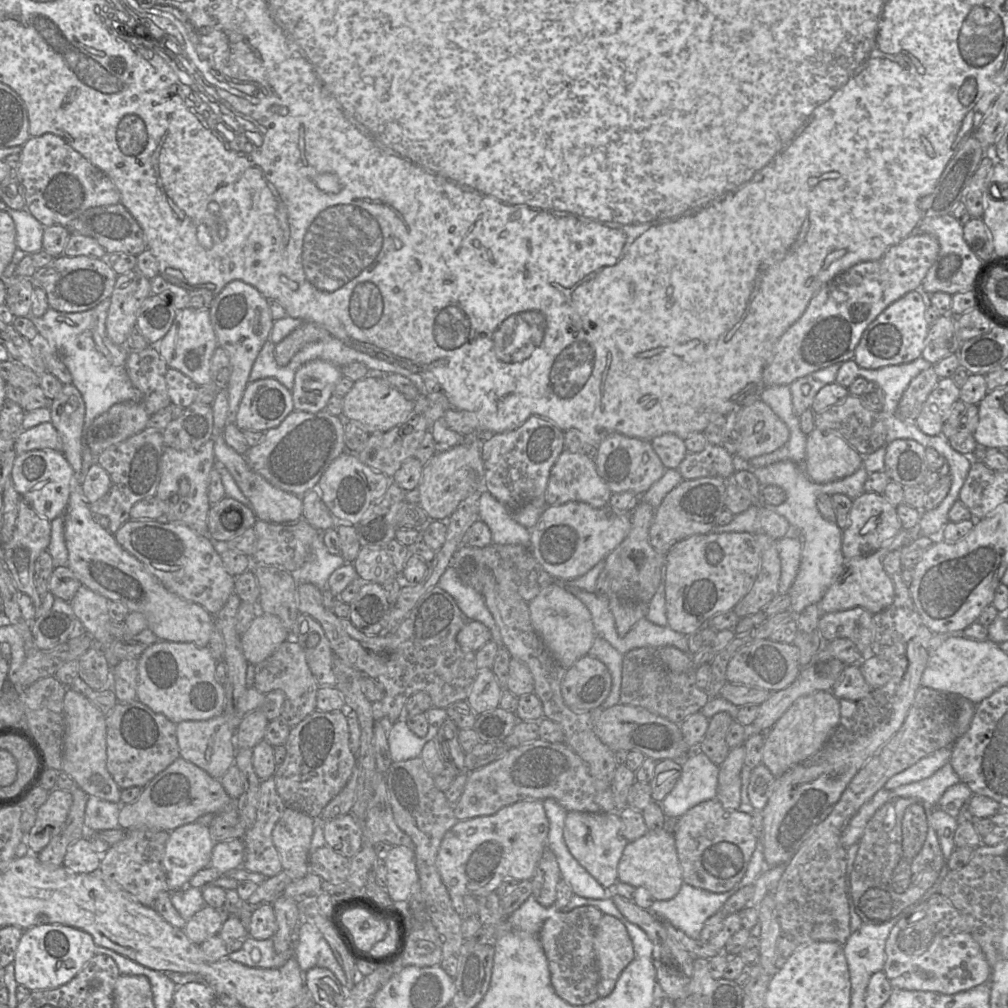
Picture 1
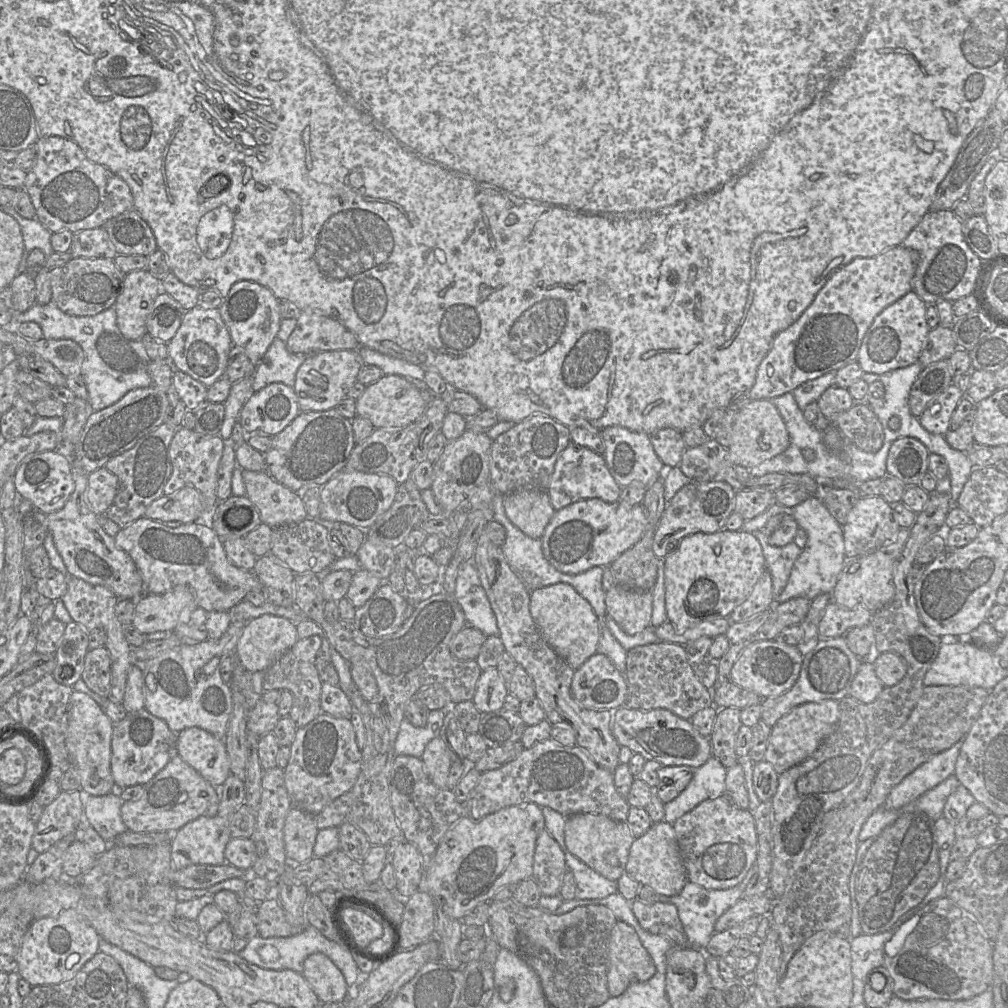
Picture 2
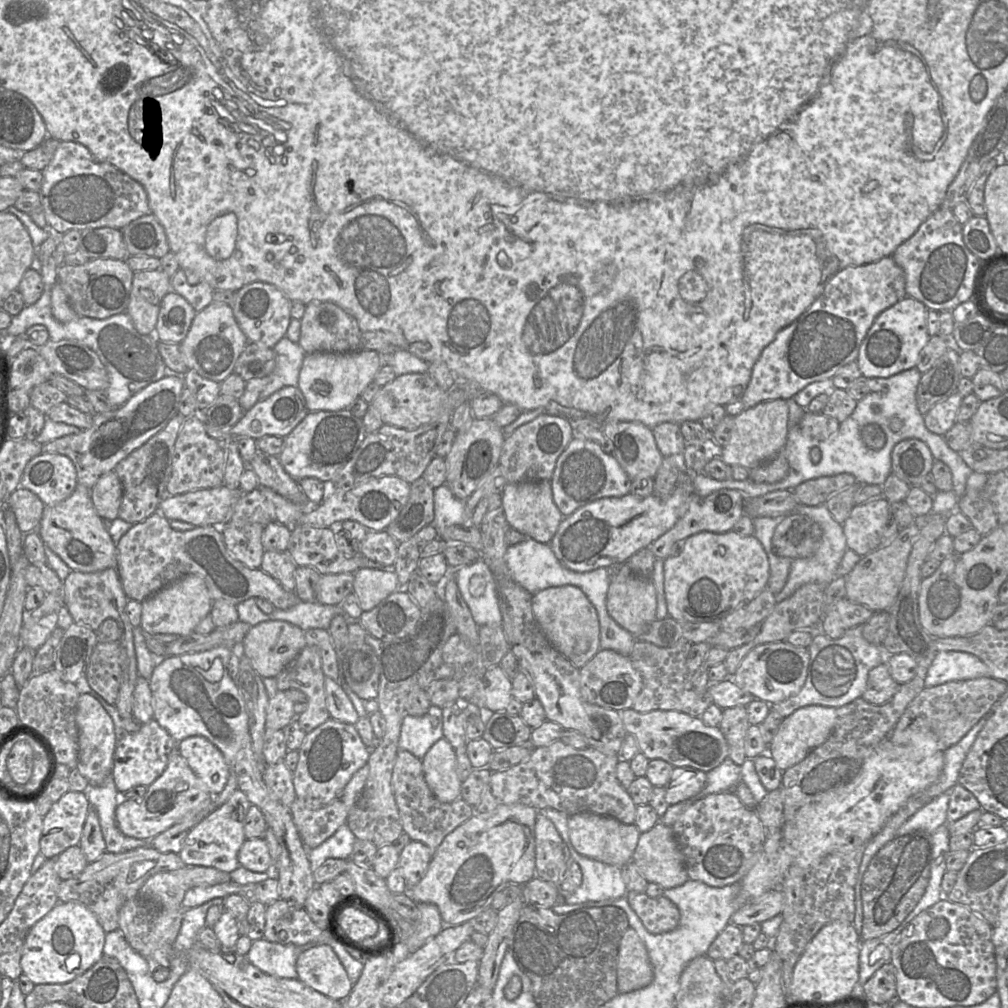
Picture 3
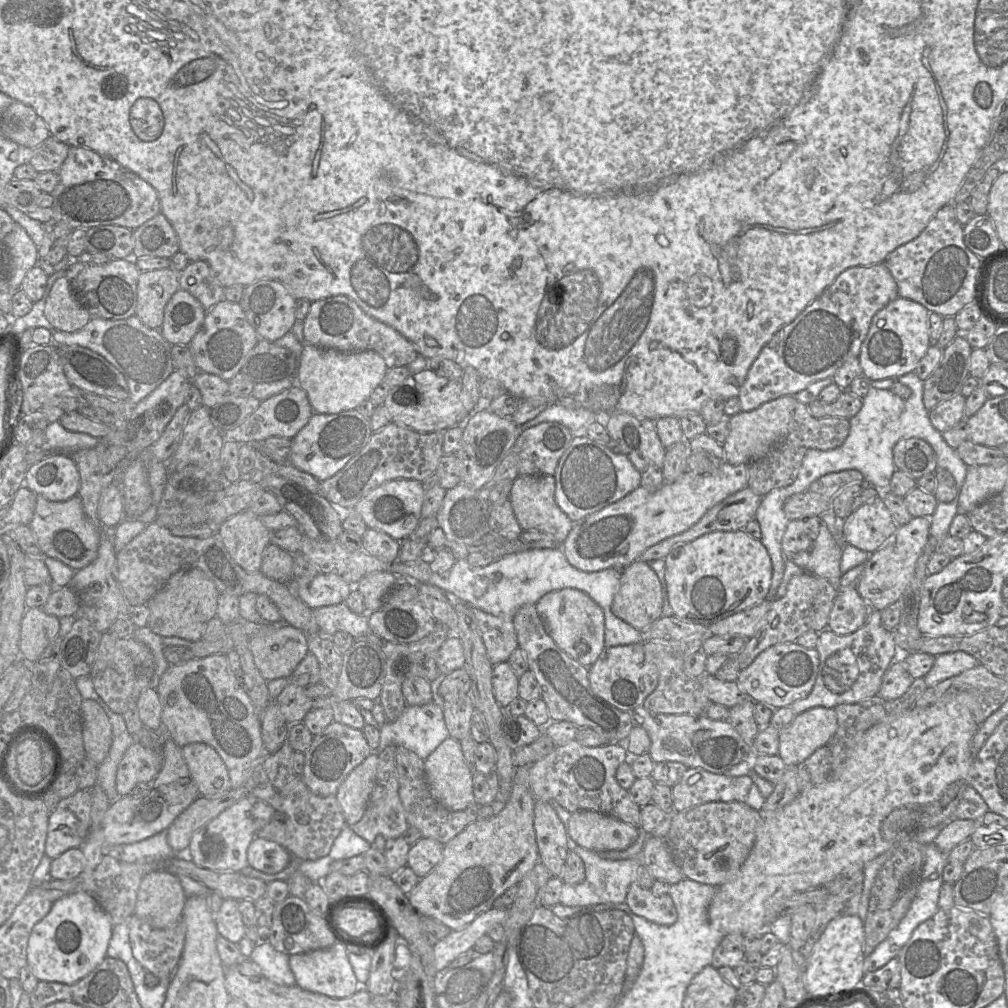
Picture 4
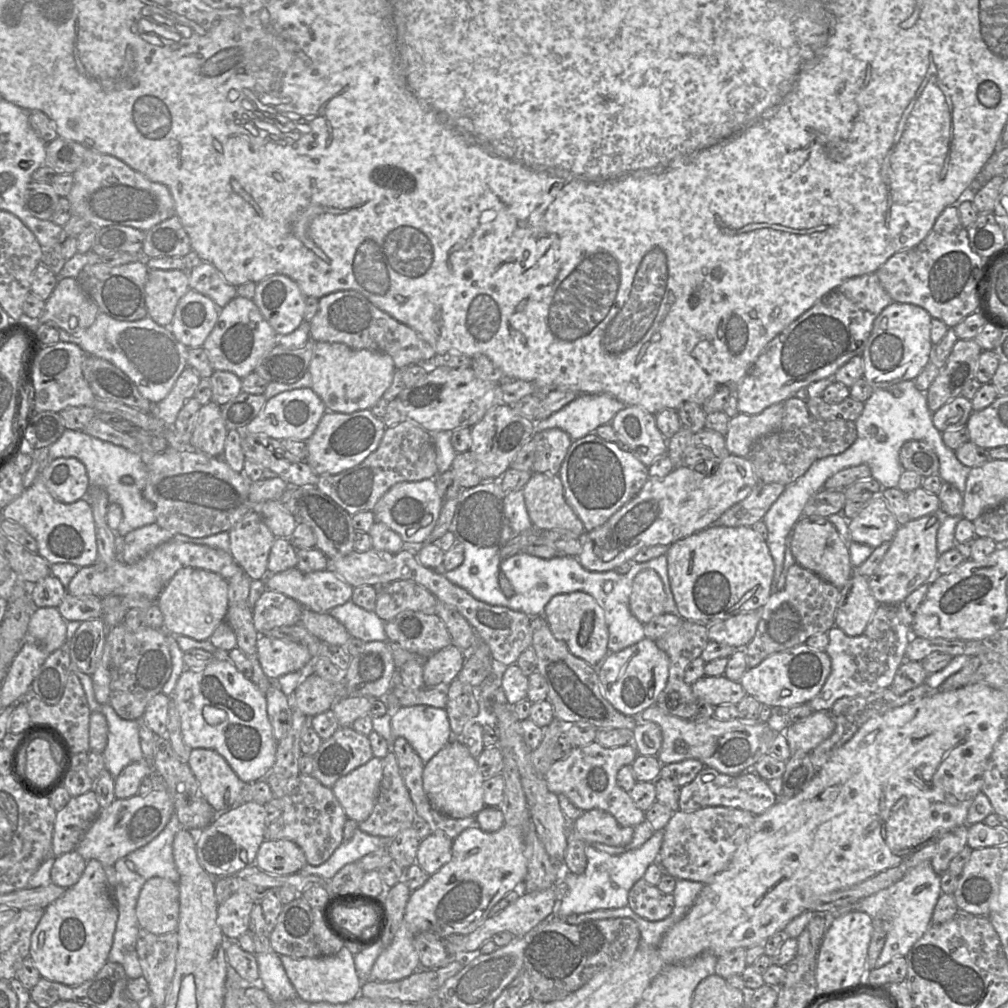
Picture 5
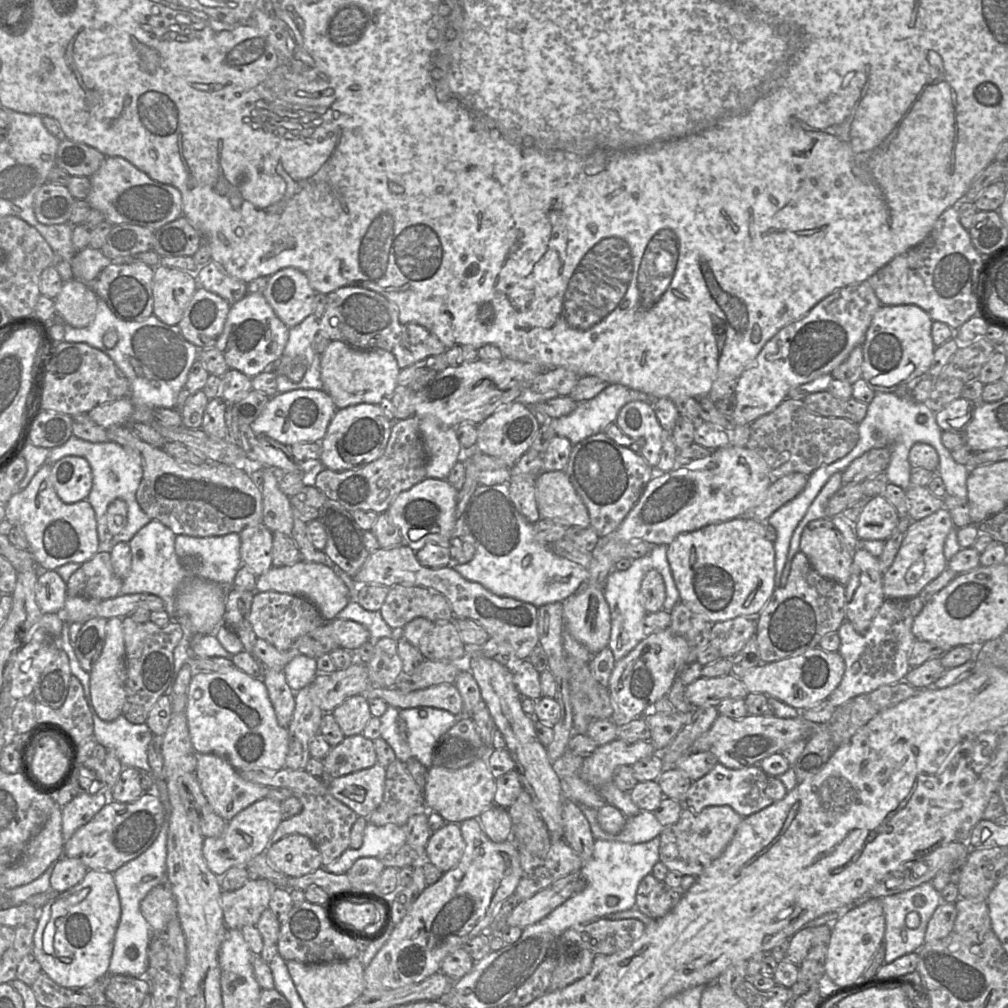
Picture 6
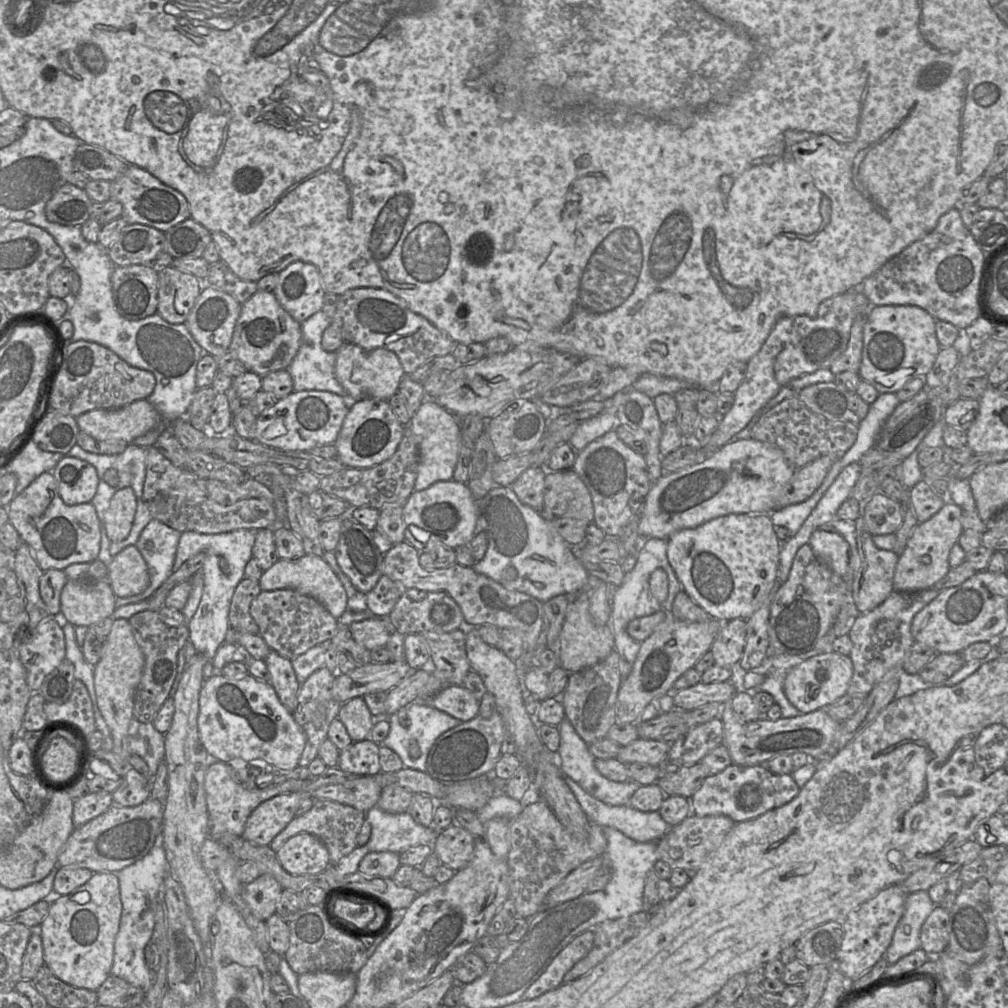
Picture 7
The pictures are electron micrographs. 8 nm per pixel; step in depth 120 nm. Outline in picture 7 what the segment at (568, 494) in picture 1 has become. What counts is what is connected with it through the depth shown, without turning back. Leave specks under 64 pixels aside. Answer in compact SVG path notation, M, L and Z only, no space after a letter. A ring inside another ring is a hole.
M612 429L577 452L571 469L590 492L594 507L593 523L601 528L607 537L619 537L633 516L640 513L653 483L647 472L645 457L627 446Z

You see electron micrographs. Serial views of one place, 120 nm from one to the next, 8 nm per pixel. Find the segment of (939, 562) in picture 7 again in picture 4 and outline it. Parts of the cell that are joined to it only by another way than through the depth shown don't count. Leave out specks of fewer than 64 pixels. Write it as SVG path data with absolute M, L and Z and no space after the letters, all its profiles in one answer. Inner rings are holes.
M913 517L907 524L898 526L891 540L871 553L864 563L863 574L856 587L861 597L879 611L895 603L909 585L917 560L929 539L929 517Z

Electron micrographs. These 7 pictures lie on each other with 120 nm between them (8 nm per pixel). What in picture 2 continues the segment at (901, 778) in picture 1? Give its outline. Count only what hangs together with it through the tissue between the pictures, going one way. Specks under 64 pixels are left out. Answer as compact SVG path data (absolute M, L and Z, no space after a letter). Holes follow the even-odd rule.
M964 739L924 762L907 775L889 793L883 806L900 809L931 790L955 772L955 764Z

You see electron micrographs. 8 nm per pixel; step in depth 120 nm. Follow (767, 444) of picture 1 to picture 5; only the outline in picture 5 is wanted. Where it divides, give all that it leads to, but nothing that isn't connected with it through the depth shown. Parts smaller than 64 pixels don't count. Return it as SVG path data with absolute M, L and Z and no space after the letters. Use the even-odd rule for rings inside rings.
M784 402L773 404L756 415L738 413L729 419L725 435L726 447L730 454L748 457L753 444L778 430L784 417Z

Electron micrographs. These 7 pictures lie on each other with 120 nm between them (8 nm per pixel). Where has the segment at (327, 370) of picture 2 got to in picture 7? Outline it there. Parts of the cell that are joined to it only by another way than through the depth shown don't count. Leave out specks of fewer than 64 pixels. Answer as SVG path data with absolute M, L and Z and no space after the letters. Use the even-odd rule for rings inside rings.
M344 342L336 351L335 376L352 401L365 399L389 400L398 392L399 384L406 375L397 355L385 348L366 350Z

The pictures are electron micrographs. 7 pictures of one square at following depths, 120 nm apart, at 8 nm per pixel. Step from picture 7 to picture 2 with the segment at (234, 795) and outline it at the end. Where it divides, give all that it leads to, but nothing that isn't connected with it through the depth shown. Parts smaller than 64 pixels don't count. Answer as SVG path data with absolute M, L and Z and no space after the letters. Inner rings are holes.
M199 727L186 728L176 735L177 755L212 786L220 787L230 772L224 739Z

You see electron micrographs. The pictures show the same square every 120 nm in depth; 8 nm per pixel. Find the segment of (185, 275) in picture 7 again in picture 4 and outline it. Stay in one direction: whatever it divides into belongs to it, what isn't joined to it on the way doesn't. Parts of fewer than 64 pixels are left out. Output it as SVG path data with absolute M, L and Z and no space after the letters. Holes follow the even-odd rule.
M171 268L141 271L135 315L146 327L160 329L165 306L179 289L179 273Z

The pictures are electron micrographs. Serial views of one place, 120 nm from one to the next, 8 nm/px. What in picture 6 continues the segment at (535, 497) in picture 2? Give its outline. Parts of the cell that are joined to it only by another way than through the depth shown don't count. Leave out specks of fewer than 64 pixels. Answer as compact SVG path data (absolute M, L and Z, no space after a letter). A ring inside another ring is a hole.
M542 471L535 481L535 497L540 519L549 519L566 527L590 527L588 509L576 492L567 473L561 471Z

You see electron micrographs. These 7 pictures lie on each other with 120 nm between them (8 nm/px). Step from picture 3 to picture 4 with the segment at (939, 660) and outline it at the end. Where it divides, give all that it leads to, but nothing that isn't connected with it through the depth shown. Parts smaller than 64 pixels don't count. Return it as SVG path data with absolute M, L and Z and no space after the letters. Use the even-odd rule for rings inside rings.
M962 651L938 655L935 657L931 670L924 677L926 686L934 686L978 664L979 662L972 655Z

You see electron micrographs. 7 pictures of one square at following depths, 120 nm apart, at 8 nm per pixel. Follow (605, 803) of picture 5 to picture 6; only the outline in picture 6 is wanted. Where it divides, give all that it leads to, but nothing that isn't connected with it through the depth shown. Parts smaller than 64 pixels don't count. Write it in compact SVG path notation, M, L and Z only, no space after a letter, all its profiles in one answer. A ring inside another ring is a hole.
M615 739L607 744L598 746L590 756L583 759L580 777L593 786L607 804L618 808L626 818L635 816L641 810L631 800L629 792L622 791L615 785L613 772L620 765L632 766L637 761L654 755L655 752L656 750L650 741L639 740L636 742L627 742Z

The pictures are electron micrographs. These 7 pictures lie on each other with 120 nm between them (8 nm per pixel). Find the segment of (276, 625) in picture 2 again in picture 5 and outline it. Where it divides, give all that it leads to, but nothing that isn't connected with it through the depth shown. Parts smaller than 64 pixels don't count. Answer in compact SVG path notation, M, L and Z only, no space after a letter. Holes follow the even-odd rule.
M264 635L257 639L257 654L263 672L273 682L288 673L308 669L313 663L305 646Z

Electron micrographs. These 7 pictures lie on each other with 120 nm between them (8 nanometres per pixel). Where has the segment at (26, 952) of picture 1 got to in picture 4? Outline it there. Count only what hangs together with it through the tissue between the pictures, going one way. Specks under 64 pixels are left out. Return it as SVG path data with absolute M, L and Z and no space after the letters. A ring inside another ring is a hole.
M77 892L66 897L63 897L52 904L51 910L49 913L39 922L37 922L28 939L27 946L27 966L30 968L33 975L39 981L48 981L48 982L59 982L67 985L72 985L85 976L87 976L90 972L92 972L106 957L107 957L107 948L112 936L113 924L111 922L108 914L100 907L100 905L96 902L96 900L87 894L86 892ZM81 957L85 957L85 963L81 964L79 959Z

